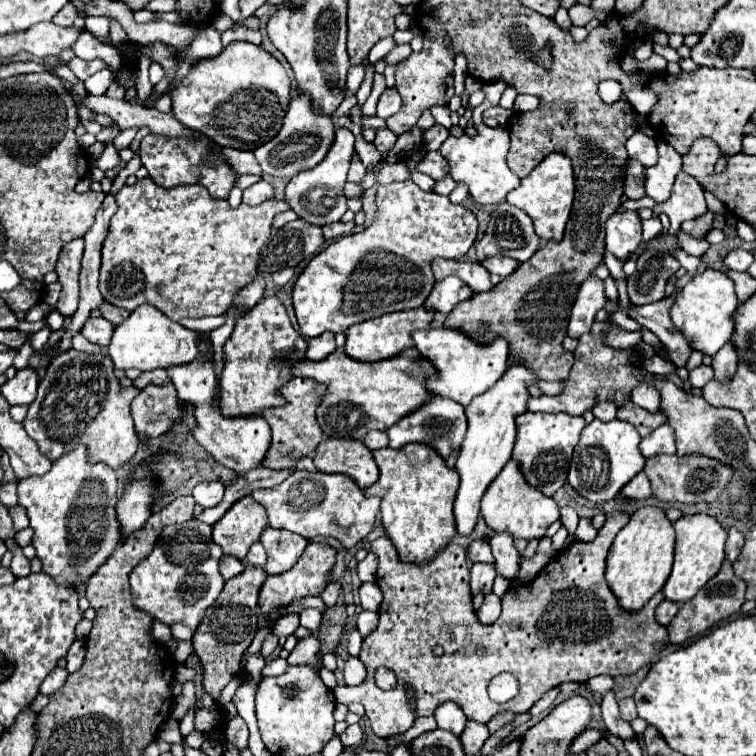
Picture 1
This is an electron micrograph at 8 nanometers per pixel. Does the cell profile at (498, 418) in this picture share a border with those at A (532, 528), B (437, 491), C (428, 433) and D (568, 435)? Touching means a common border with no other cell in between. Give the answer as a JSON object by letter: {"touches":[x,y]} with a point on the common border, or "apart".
{"A":{"touches":[489,485]},"B":{"touches":[454,499]},"C":{"touches":[466,427]},"D":{"touches":[515,433]}}

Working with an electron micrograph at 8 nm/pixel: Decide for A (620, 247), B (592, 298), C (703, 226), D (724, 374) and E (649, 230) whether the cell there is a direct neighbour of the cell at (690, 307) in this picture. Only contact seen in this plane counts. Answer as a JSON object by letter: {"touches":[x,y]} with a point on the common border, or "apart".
{"A":"apart","B":"apart","C":"apart","D":{"touches":[721,348]},"E":"apart"}

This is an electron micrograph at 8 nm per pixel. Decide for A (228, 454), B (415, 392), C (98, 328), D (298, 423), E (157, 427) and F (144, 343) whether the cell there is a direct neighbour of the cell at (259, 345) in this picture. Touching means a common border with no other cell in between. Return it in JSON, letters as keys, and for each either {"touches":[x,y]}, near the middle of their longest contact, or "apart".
{"A":{"touches":[235,416]},"B":{"touches":[293,366]},"C":"apart","D":{"touches":[281,395]},"E":"apart","F":"apart"}

